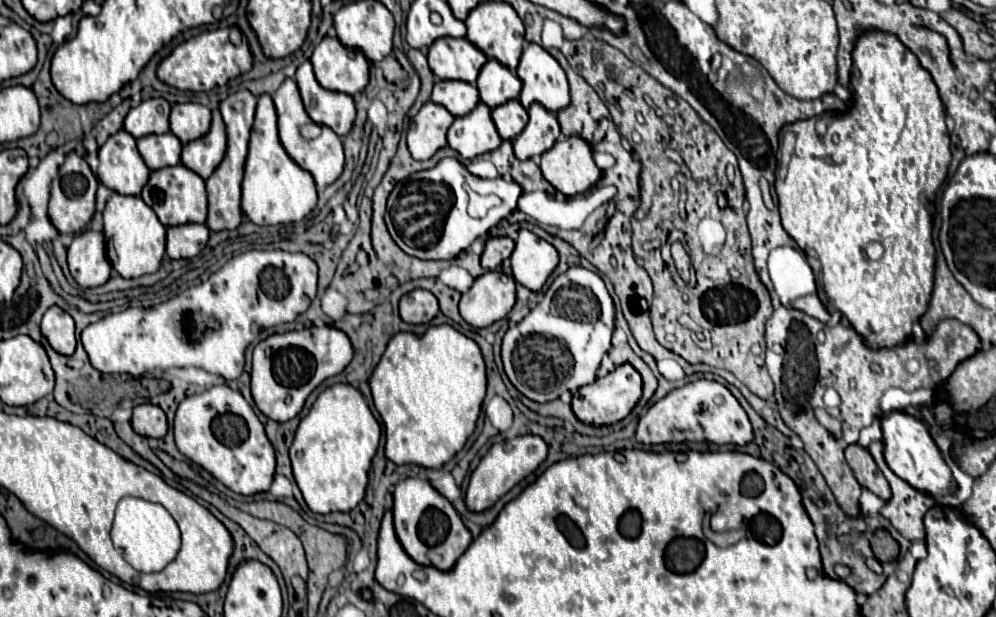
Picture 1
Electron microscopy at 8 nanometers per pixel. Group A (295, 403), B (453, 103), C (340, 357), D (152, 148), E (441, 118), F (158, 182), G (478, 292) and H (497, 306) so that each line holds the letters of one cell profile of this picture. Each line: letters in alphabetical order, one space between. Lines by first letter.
A C
B
D
E
F
G H

